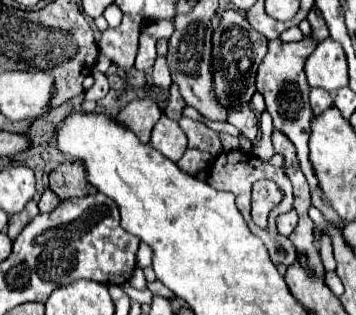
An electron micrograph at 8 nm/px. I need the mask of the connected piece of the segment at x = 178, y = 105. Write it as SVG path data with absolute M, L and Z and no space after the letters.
M171 85L171 97L169 97L169 105L167 105L167 109L165 109L165 115L167 115L169 119L173 119L173 121L179 121L183 107L185 107L185 103L183 103L179 91L175 89L175 85Z

